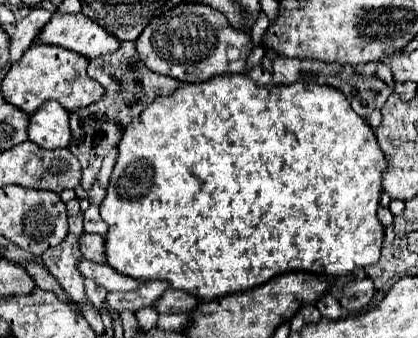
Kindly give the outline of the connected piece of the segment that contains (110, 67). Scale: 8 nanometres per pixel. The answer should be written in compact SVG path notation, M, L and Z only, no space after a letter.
M121 42L121 48L117 52L105 54L97 60L89 60L87 74L105 88L105 94L93 106L71 112L73 140L69 144L69 150L79 158L83 166L81 178L83 190L89 190L93 186L103 158L119 144L127 124L133 118L137 118L143 112L143 108L157 96L171 94L175 88L179 88L177 80L147 70L139 58L133 58L133 50L135 50L133 42Z

